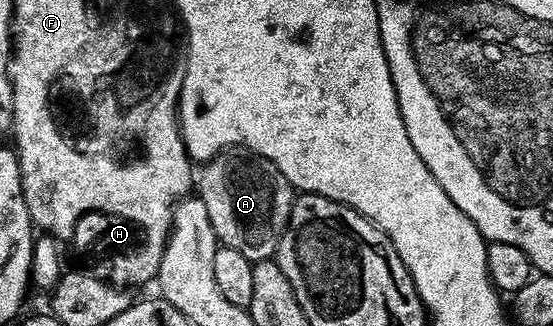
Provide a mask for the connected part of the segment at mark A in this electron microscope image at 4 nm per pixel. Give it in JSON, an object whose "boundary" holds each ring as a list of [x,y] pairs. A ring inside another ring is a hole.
{"boundary":[[[246,150],[219,152],[202,168],[203,173],[197,176],[197,195],[205,202],[216,241],[224,248],[245,254],[253,262],[272,259],[287,229],[296,197],[287,176],[273,162]]]}

